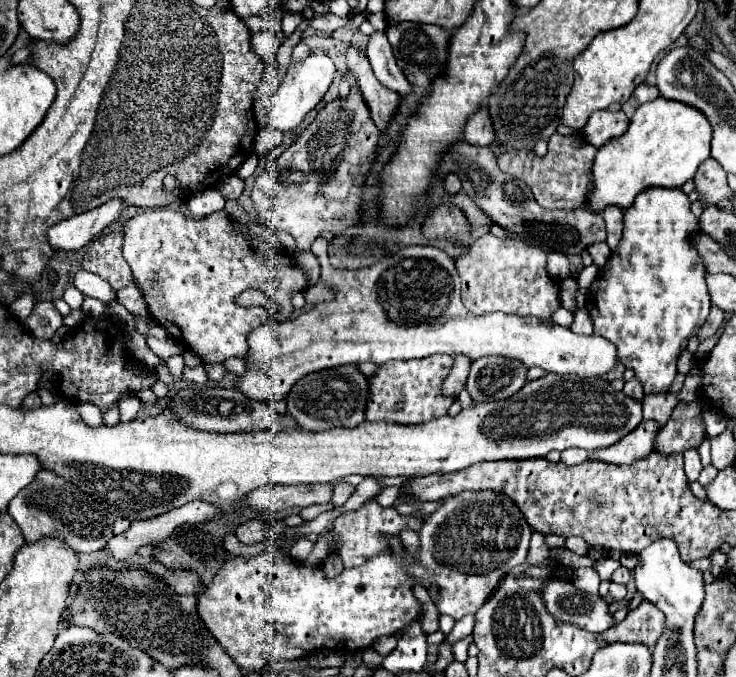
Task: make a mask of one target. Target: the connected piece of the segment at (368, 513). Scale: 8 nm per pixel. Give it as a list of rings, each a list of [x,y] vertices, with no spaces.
[[[367,502],[363,504],[359,510],[355,512],[345,512],[341,516],[335,518],[333,522],[333,530],[339,534],[341,542],[335,546],[335,554],[341,556],[343,566],[355,566],[355,564],[365,564],[369,560],[369,556],[387,550],[389,544],[381,534],[393,534],[399,538],[399,530],[401,528],[413,528],[415,532],[419,532],[419,524],[423,520],[421,518],[413,518],[413,516],[401,516],[395,508],[381,508],[375,502]]]

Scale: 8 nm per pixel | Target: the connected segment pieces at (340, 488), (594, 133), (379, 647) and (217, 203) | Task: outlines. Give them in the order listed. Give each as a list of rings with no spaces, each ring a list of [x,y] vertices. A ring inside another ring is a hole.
[[[339,482],[337,486],[335,486],[335,494],[333,494],[333,504],[335,506],[343,506],[347,500],[349,500],[349,496],[355,492],[355,486],[351,486],[351,484],[343,484],[343,482]]]
[[[599,110],[593,112],[583,128],[583,136],[589,144],[593,144],[595,148],[599,148],[601,144],[605,144],[607,140],[613,140],[617,136],[621,136],[629,126],[629,118],[625,116],[625,112],[609,112],[609,110]]]
[[[383,636],[374,643],[374,650],[382,655],[386,656],[393,651],[397,646],[397,641],[394,636]]]
[[[207,188],[207,190],[191,196],[191,200],[187,200],[187,206],[195,218],[203,218],[207,214],[221,210],[225,206],[225,198],[221,196],[219,190]]]

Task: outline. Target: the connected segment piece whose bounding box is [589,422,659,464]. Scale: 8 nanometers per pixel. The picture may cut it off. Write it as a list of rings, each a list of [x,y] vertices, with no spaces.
[[[641,422],[631,436],[623,436],[623,440],[617,440],[609,448],[599,448],[589,452],[589,460],[601,460],[611,464],[633,464],[635,460],[641,460],[653,452],[651,444],[655,442],[655,432],[659,426],[655,422]]]

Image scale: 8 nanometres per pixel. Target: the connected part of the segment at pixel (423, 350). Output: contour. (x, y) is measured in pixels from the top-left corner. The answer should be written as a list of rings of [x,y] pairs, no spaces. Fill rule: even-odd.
[[[322,237],[311,245],[311,252],[318,258],[321,278],[335,288],[335,300],[317,304],[311,312],[303,312],[287,322],[275,324],[267,322],[249,336],[249,356],[247,372],[239,378],[239,390],[251,400],[283,400],[291,386],[311,372],[323,368],[335,368],[343,364],[373,362],[385,364],[391,360],[415,360],[431,354],[465,354],[471,360],[479,356],[509,356],[515,358],[527,368],[541,366],[545,372],[555,374],[577,374],[577,376],[605,376],[617,364],[615,346],[601,336],[581,336],[571,330],[557,326],[553,322],[539,320],[535,316],[513,316],[505,312],[493,312],[485,316],[471,314],[459,296],[461,280],[455,268],[455,258],[435,246],[405,246],[395,254],[381,258],[369,268],[363,270],[339,270],[333,268],[328,259],[328,243]]]

